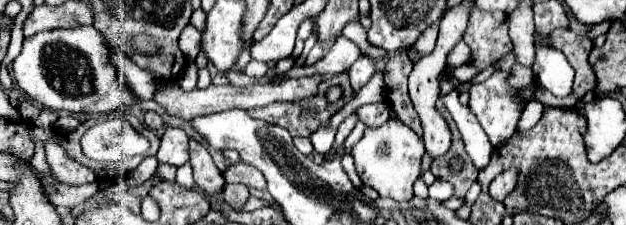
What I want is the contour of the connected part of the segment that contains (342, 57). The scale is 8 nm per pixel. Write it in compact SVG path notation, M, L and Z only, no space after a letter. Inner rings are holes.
M340 36L337 38L335 43L333 44L332 48L329 50L329 52L326 54L324 59L321 59L315 63L315 65L312 66L303 66L303 67L292 67L289 71L286 73L276 75L270 79L272 81L274 78L285 78L285 79L291 79L291 78L299 78L302 76L311 76L315 73L319 74L325 74L325 73L331 73L331 74L337 74L344 71L348 71L349 68L352 66L352 64L357 60L357 58L360 55L360 50L356 49L356 45L348 39L346 39L344 36Z

